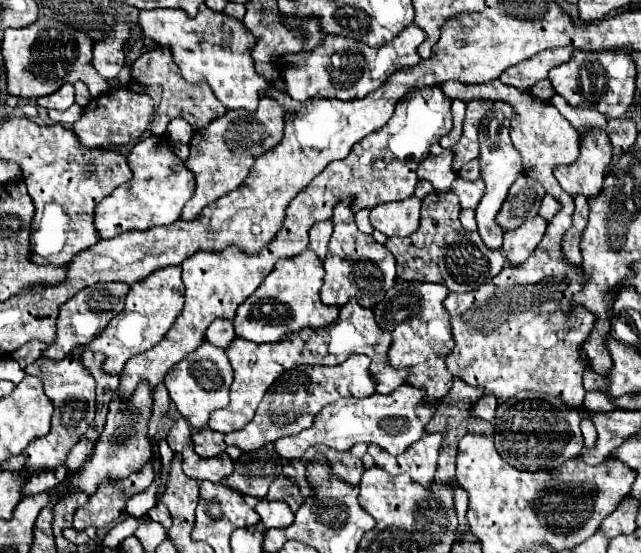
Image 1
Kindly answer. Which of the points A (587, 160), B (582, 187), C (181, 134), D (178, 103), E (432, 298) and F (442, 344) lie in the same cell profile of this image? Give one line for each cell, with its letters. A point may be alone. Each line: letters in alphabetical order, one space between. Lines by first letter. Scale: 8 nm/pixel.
A B
C
D
E F

